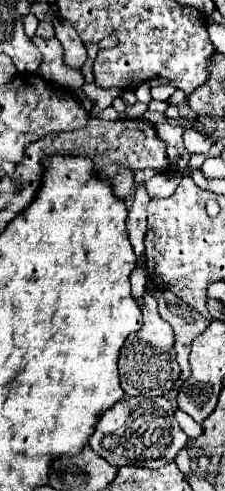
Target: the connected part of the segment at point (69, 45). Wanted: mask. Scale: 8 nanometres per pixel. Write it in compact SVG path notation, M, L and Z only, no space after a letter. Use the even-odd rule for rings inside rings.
M58 18L54 22L56 28L56 38L60 40L62 48L64 48L64 60L68 66L72 68L80 68L86 62L86 48L82 44L82 40L78 38L76 30L72 28L72 24L68 20Z

